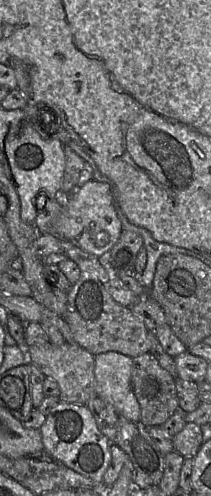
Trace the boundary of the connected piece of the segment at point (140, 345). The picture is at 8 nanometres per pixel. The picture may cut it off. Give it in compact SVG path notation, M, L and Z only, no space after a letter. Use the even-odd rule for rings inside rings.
M62 240L63 253L72 259L79 267L79 279L71 285L67 292L67 311L63 318L68 324L76 344L93 355L106 352L118 352L129 357L137 357L150 350L149 330L144 322L138 318L128 307L117 303L108 292L109 273L104 266L104 256L101 258L87 253L68 240Z

